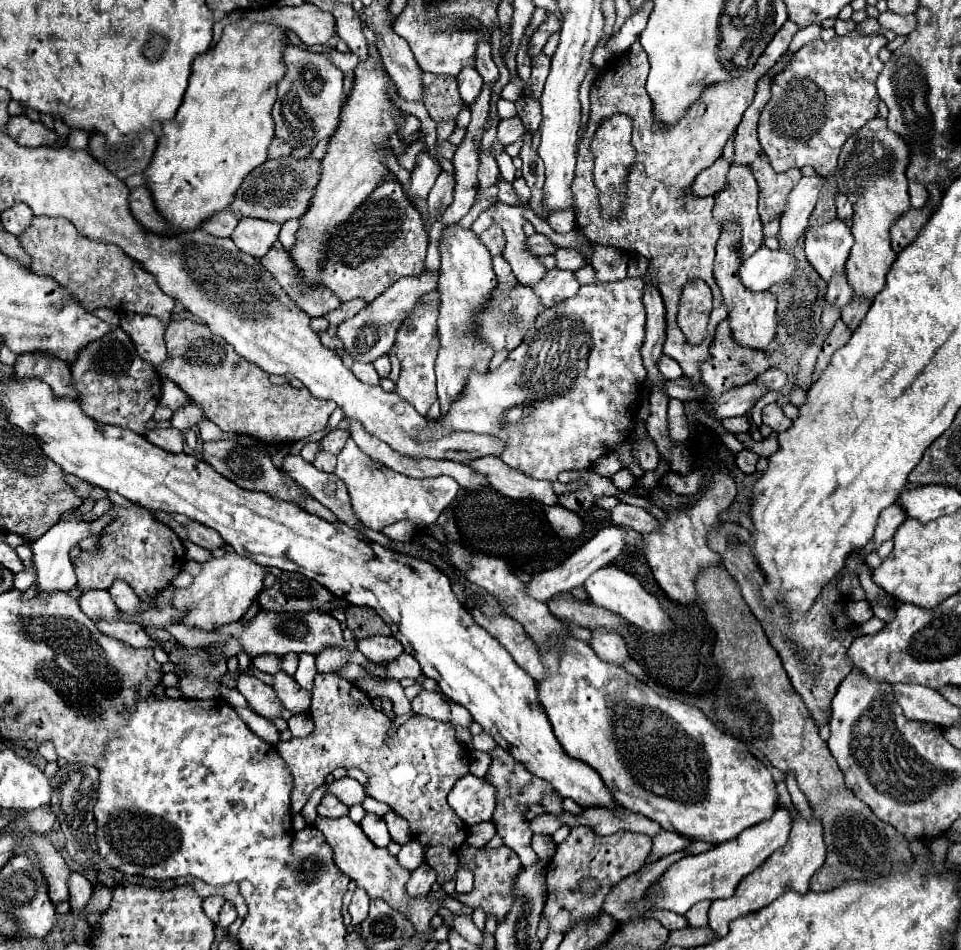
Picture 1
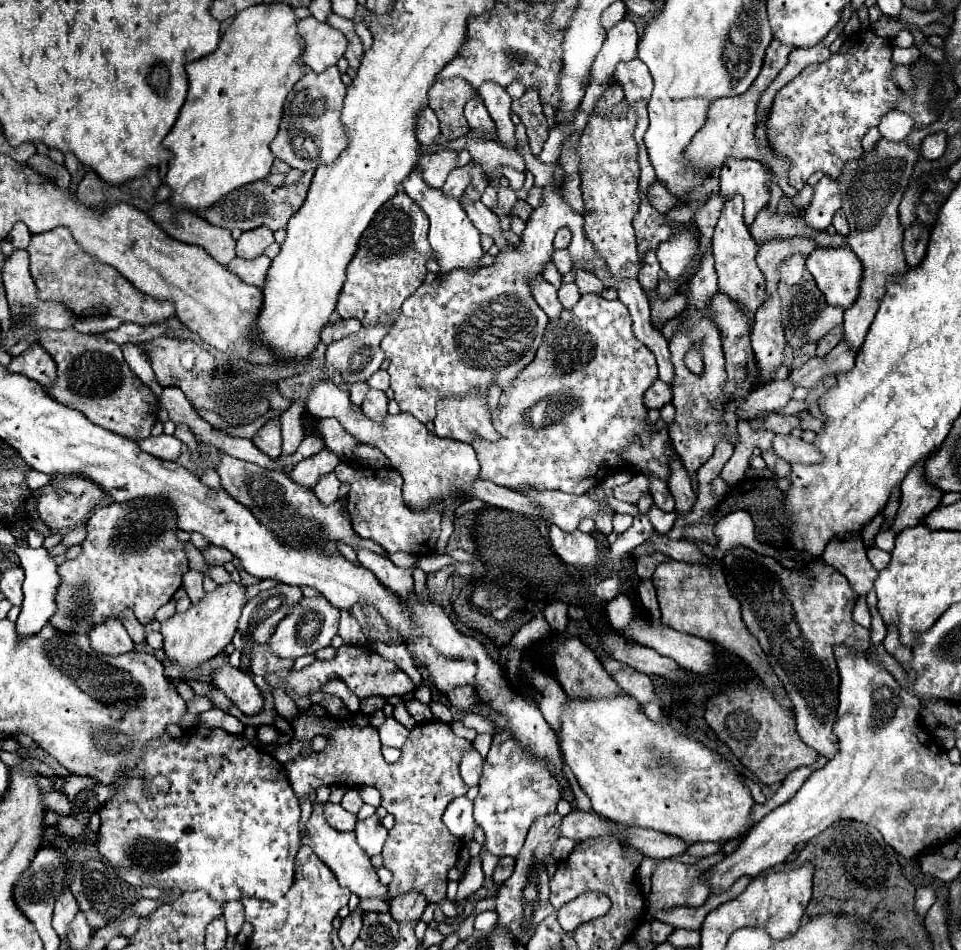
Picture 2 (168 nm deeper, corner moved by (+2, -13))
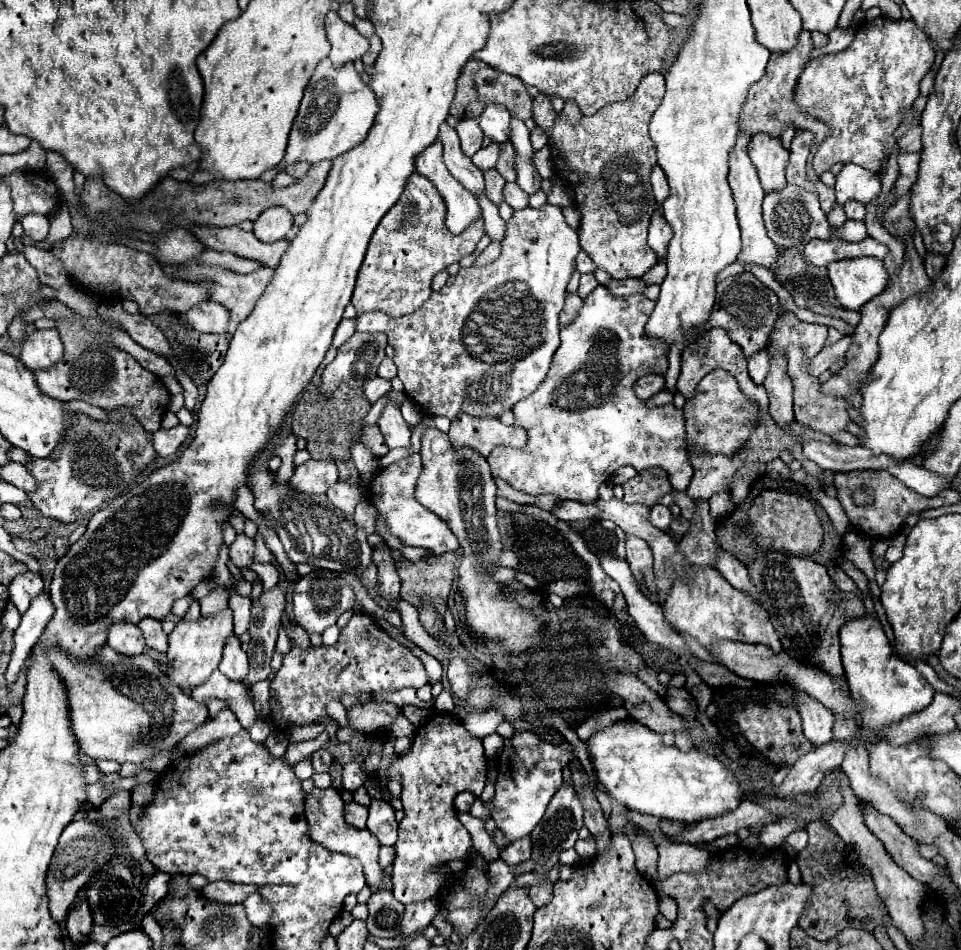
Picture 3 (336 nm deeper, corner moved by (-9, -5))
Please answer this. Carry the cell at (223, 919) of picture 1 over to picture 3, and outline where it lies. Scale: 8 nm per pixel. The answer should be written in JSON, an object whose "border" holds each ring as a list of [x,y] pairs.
{"border":[[[250,894],[244,902],[244,908],[246,908],[246,914],[248,914],[248,920],[252,922],[252,926],[256,928],[268,928],[268,920],[272,916],[272,906],[258,894]]]}

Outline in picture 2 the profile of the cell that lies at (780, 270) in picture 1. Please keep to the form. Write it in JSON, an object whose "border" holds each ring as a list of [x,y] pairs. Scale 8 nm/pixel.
{"border":[[[795,254],[789,260],[783,260],[783,264],[779,266],[779,282],[795,286],[801,280],[803,272],[805,272],[805,256]]]}

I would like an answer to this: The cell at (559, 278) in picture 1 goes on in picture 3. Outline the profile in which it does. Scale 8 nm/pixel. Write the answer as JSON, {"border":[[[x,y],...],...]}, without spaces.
{"border":[[[582,274],[582,276],[580,276],[580,288],[578,288],[578,294],[580,294],[582,298],[586,298],[596,286],[598,286],[598,282],[596,282],[594,274]]]}

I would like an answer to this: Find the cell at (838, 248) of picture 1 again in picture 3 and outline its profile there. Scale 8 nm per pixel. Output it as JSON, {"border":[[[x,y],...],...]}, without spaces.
{"border":[[[848,258],[828,264],[828,276],[838,302],[846,310],[860,310],[888,286],[888,272],[878,258]]]}

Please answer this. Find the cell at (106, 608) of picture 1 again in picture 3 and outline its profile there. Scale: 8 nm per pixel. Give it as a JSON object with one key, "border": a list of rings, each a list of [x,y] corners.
{"border":[[[114,624],[106,644],[124,656],[138,656],[144,652],[144,636],[136,624]]]}

